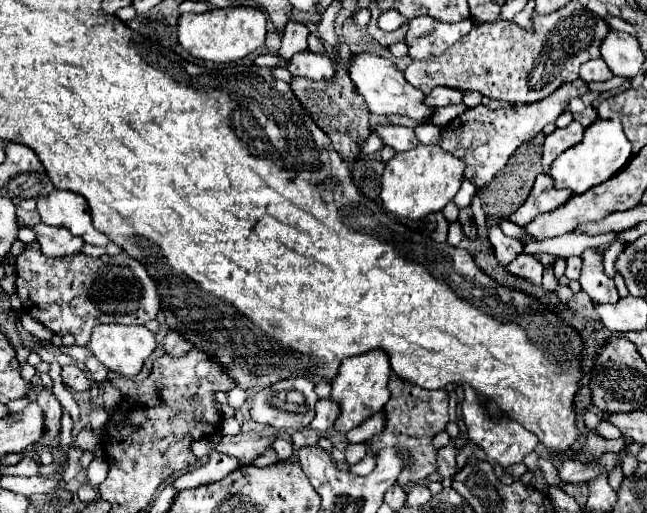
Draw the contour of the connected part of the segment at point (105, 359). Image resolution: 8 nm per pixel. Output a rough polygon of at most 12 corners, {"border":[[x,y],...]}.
{"border":[[98,325],[88,349],[132,377],[156,349],[144,325]]}

